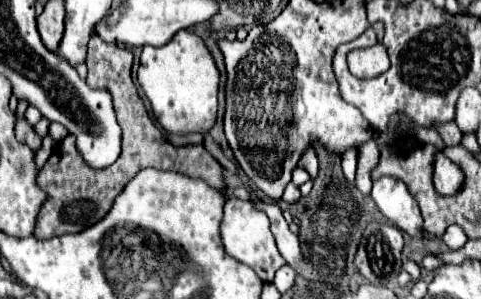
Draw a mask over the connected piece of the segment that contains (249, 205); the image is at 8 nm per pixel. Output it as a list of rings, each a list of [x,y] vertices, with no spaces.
[[[231,197],[225,203],[225,215],[221,221],[223,247],[231,257],[249,265],[265,283],[271,283],[275,277],[275,271],[285,265],[285,259],[279,255],[279,249],[275,245],[275,239],[269,227],[271,227],[271,221],[267,219],[267,215],[263,215],[263,211],[255,207],[253,201],[241,201],[237,197]]]

